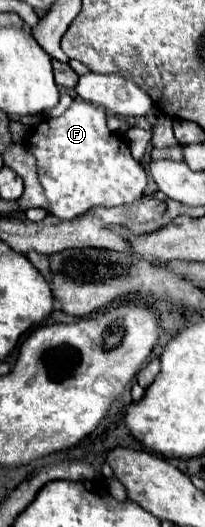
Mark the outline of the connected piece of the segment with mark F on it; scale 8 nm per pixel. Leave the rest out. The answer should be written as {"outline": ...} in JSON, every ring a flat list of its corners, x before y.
{"outline":[[76,99,60,117,44,119,28,137,26,149,36,159,38,167,38,181,44,187,48,199,48,213,58,219,74,219,96,205,116,207,136,201,146,187,146,173,140,163,136,163,130,155,128,143,114,135,108,125,108,115,102,107,96,107,88,101]]}

